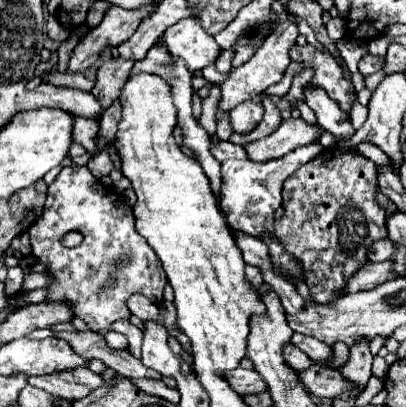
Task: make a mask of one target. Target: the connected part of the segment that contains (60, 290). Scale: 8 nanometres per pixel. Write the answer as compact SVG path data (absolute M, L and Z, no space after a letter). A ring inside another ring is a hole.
M71 165L61 169L49 185L41 217L37 217L27 233L31 237L31 255L53 277L53 283L45 287L45 301L65 301L73 315L83 319L91 331L99 333L109 329L117 319L129 319L127 299L133 293L145 295L155 305L163 303L167 275L159 257L137 233L131 207L125 199L95 179L87 167ZM69 231L83 235L83 241L73 249L61 245L63 235Z

